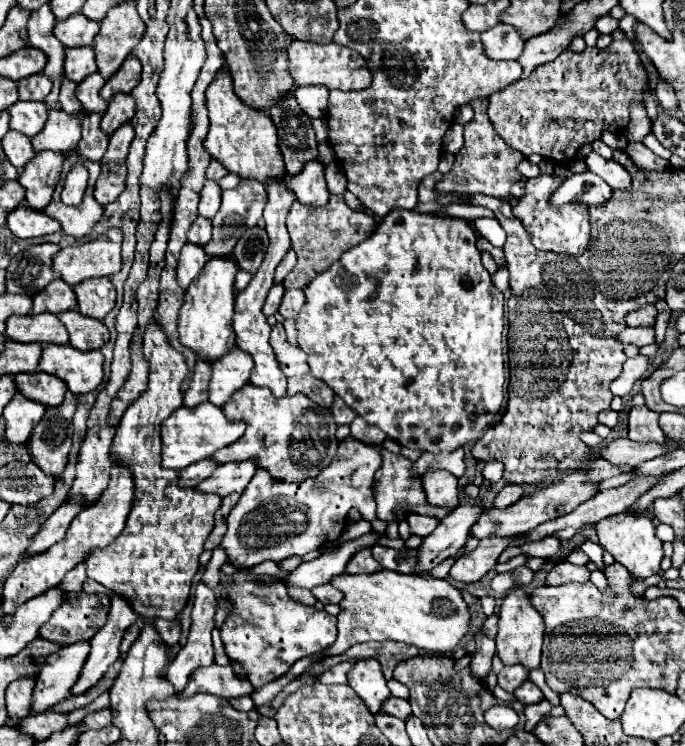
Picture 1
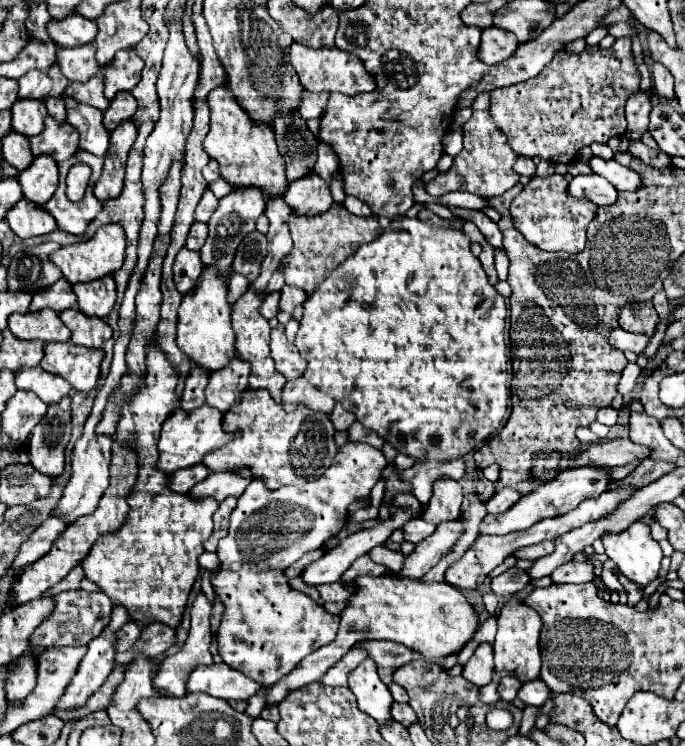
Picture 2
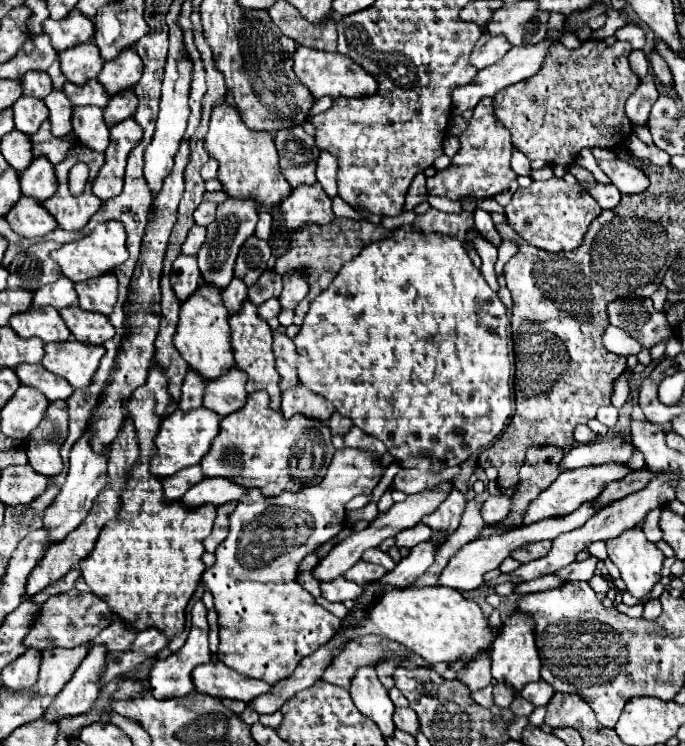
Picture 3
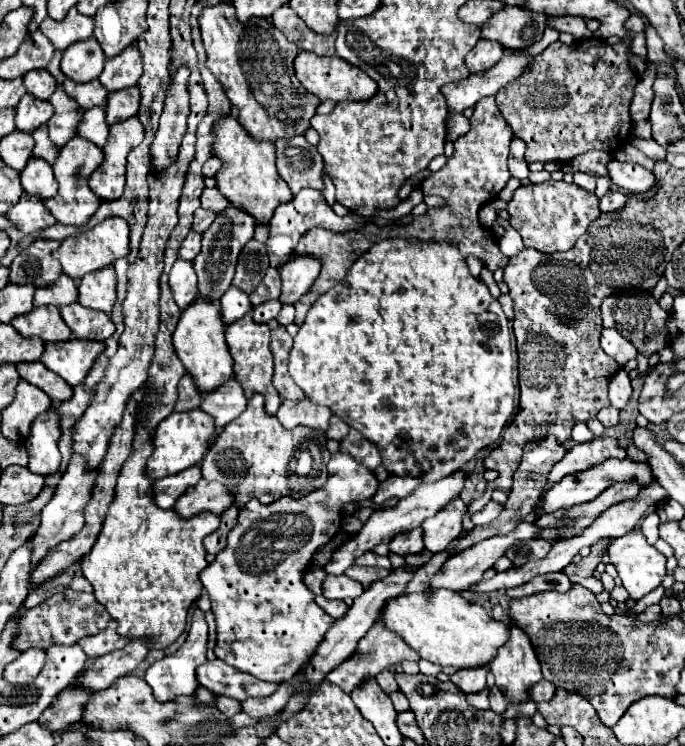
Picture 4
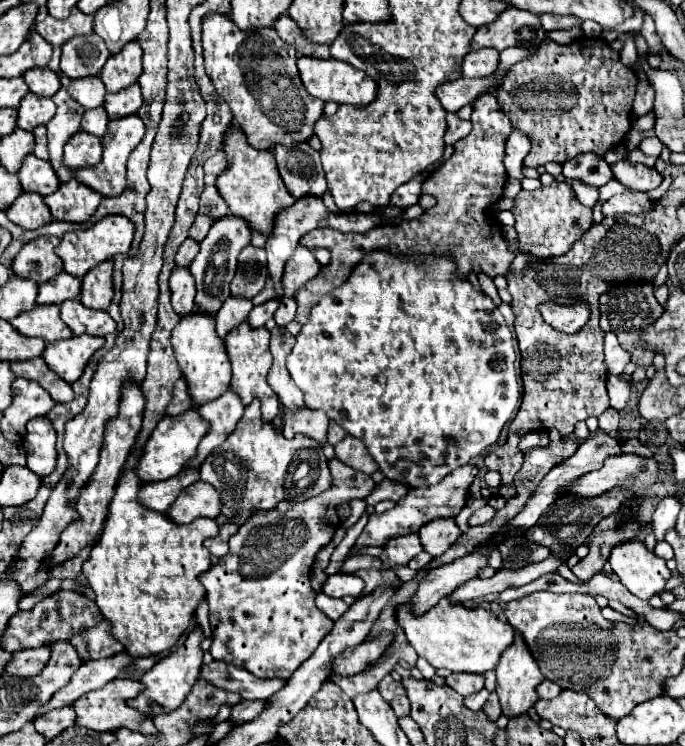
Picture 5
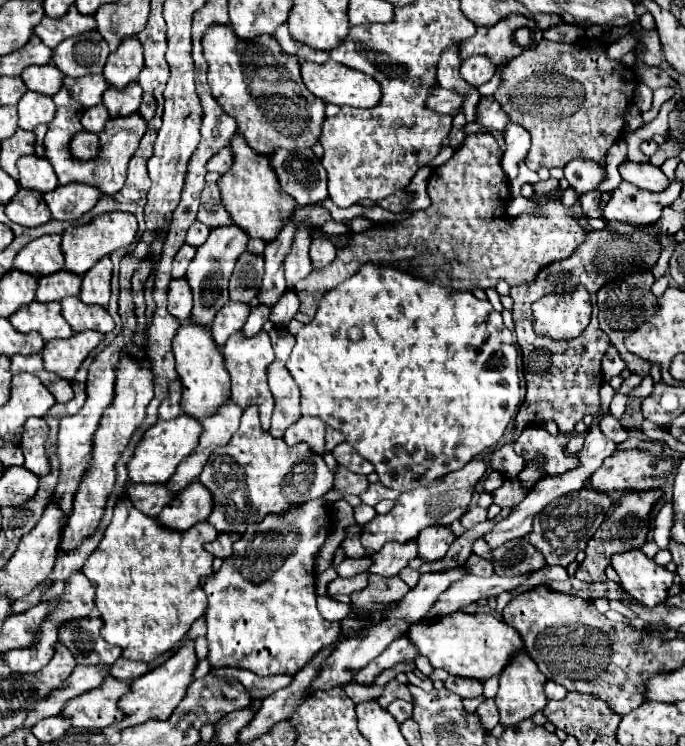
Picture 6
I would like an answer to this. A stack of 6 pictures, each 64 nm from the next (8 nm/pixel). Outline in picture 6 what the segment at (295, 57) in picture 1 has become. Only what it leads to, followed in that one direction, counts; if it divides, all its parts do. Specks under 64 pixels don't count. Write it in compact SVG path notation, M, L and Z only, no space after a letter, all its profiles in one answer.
M328 62L328 64L302 64L302 80L306 84L306 88L318 96L320 100L324 100L326 104L336 104L336 106L354 106L354 108L374 108L380 102L380 84L376 84L376 80L372 80L372 76L346 68L342 64L336 62Z

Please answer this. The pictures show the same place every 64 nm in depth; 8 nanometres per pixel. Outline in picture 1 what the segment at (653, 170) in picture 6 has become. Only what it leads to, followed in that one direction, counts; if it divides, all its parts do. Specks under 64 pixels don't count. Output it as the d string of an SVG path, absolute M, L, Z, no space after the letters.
M590 152L586 158L586 164L588 164L590 172L604 178L616 190L624 190L624 188L632 186L632 176L614 160L604 160L600 154Z

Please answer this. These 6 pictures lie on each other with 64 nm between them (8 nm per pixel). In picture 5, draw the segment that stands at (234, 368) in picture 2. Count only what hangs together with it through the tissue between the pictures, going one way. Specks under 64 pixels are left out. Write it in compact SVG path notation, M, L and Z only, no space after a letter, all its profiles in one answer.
M228 390L218 400L212 400L208 404L200 406L198 412L204 420L208 420L210 428L208 428L208 436L204 436L204 440L200 440L200 452L196 454L196 460L192 460L192 464L188 464L188 468L200 468L200 464L206 460L206 456L232 434L238 420L242 418L244 406L240 404L238 394Z

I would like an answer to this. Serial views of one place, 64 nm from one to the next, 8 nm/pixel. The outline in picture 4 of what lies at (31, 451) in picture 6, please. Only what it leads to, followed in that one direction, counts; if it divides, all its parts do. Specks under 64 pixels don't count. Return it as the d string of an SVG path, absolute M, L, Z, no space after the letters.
M54 408L40 414L30 428L30 436L26 438L28 450L28 468L40 476L48 476L58 472L60 468L60 452L58 452L60 428L58 414Z

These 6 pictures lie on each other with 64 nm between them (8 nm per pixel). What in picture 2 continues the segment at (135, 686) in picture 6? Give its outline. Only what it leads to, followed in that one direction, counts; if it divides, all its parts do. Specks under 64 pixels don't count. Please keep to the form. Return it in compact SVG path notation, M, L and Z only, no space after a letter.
M200 592L194 600L194 606L190 610L192 614L192 626L190 626L190 634L186 644L180 648L178 654L174 656L166 656L160 664L156 666L156 672L153 678L153 686L158 690L159 696L175 696L182 697L187 694L186 683L190 672L198 666L198 664L212 664L212 654L210 654L210 602L206 600L206 596Z

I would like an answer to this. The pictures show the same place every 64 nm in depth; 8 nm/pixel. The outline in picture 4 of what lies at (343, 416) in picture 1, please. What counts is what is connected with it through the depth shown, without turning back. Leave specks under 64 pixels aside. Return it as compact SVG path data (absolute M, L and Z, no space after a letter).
M332 416L332 418L330 418L330 428L328 428L326 436L328 436L330 440L338 440L338 442L340 442L340 440L348 434L348 430L350 430L348 424L344 424L338 416Z

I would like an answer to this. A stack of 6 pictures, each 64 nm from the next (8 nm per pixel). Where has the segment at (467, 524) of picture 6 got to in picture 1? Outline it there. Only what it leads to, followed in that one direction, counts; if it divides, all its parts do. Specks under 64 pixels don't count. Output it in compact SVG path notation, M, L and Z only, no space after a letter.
M508 484L508 486L504 486L504 488L498 492L498 496L494 498L492 506L496 506L496 508L506 508L506 506L514 504L516 500L520 500L522 496L524 496L524 488L522 488L522 486Z

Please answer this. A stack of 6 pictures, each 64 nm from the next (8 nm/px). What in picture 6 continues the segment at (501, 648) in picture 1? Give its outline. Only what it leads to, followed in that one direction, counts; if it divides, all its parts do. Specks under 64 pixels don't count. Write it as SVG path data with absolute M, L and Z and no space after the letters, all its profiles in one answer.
M526 652L516 654L512 664L508 664L500 674L500 690L498 690L498 696L494 698L500 712L500 724L508 728L544 710L544 706L548 704L548 698L544 696L544 684L546 684L546 676L538 670L534 660Z

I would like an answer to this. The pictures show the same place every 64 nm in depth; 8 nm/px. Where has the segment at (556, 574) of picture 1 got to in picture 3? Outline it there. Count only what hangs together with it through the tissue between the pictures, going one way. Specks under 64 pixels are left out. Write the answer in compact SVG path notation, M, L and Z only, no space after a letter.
M590 556L588 560L584 562L572 562L568 566L564 566L562 570L558 570L556 574L560 578L564 578L566 582L572 582L572 580L590 580L594 576L594 570L596 570L596 564L598 564L598 558Z

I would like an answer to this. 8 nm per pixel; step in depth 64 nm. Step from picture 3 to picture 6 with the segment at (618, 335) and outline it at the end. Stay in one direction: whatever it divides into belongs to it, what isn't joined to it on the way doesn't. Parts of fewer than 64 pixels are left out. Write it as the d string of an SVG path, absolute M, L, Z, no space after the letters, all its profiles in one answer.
M610 344L610 348L608 348L608 352L604 354L604 358L602 358L602 366L600 366L600 370L602 370L602 376L604 376L604 380L608 382L610 378L614 378L614 376L618 376L622 370L624 370L624 360L620 358L620 354L616 352L616 348Z

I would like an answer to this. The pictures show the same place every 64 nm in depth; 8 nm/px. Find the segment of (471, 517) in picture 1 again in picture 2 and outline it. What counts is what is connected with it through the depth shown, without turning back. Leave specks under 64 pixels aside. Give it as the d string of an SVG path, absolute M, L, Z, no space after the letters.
M462 520L440 524L434 534L430 534L420 544L416 544L414 552L406 556L404 568L396 572L396 576L420 580L444 554L450 552L450 548L460 538L460 534L462 534Z

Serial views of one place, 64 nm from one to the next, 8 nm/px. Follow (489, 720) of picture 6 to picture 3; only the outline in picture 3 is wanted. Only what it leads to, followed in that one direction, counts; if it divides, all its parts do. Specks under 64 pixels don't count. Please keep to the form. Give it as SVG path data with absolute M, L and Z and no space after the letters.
M496 684L494 686L494 704L498 708L508 708L512 704L512 700L514 700L512 688L508 688L506 684Z

